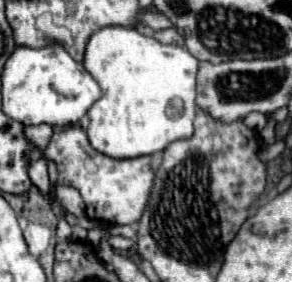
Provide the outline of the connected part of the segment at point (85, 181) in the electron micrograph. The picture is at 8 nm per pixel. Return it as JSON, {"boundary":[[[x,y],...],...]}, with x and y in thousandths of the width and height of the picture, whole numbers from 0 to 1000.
{"boundary":[[[236,447],[202,475],[182,475],[154,525],[154,560],[182,567],[195,589],[195,652],[250,660],[271,674],[298,730],[298,773],[339,787],[353,780],[366,794],[462,794],[490,766],[531,638],[524,553],[469,553],[421,567],[360,553],[305,511],[298,475],[277,447]]]}

